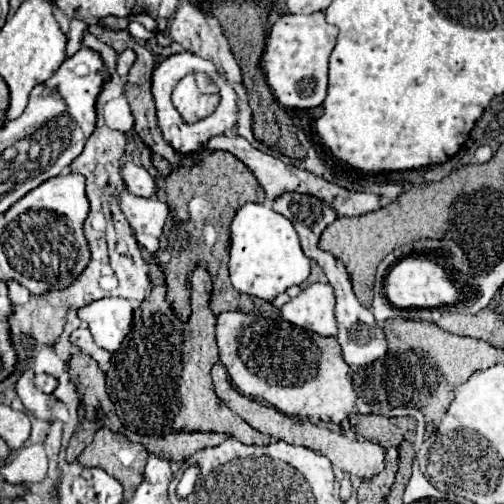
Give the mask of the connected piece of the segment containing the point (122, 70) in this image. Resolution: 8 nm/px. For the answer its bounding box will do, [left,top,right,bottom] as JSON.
[116,49,136,77]

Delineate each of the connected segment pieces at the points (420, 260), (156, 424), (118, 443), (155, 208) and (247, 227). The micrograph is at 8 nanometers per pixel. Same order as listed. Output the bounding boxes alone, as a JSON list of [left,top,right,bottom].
[[384,253,460,309],[106,249,270,445],[78,427,150,497],[118,191,168,235],[230,203,312,301]]

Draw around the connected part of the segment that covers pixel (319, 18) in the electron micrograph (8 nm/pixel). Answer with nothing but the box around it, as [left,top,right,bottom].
[262,13,338,109]

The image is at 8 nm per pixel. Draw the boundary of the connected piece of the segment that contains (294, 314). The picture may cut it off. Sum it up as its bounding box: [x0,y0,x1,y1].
[282,283,336,337]

